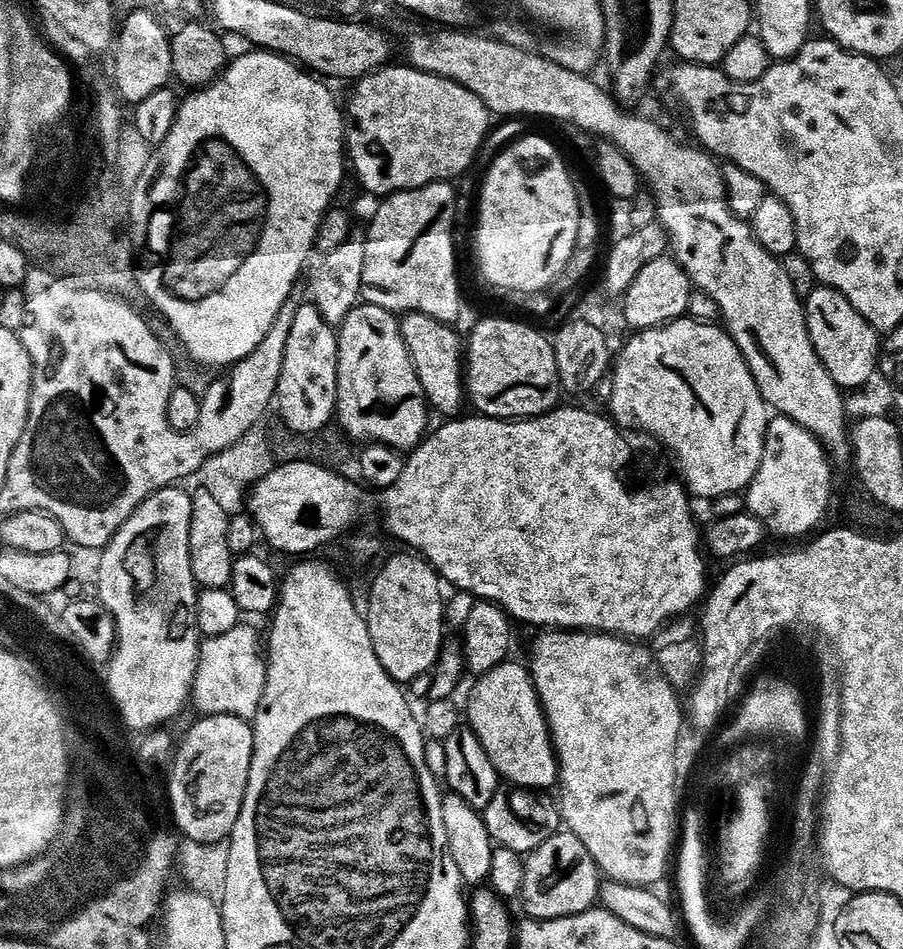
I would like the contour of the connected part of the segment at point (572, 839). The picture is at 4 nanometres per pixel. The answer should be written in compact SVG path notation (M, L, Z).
M559 830L542 842L524 861L525 880L520 896L525 917L534 920L557 920L588 911L601 899L602 873L596 859L586 850L582 838Z

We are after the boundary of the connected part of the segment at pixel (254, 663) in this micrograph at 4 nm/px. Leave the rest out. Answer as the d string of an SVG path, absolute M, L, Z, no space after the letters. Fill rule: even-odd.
M241 622L229 633L207 637L201 643L198 670L192 683L191 707L196 707L201 717L237 716L249 722L255 721L267 677L262 636L247 622Z

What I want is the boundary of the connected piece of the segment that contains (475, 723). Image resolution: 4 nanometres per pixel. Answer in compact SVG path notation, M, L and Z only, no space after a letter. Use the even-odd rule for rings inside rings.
M505 662L479 677L468 700L466 720L480 739L490 762L509 785L519 789L552 788L558 784L560 766L548 731L544 705L536 692L532 673L520 664Z

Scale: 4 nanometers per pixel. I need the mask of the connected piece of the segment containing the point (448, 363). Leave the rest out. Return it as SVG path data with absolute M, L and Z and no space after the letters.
M410 312L400 320L400 332L406 342L408 353L412 356L419 381L422 382L424 396L429 405L444 414L446 418L459 415L462 404L466 402L464 381L464 344L451 325L444 324L422 313Z

